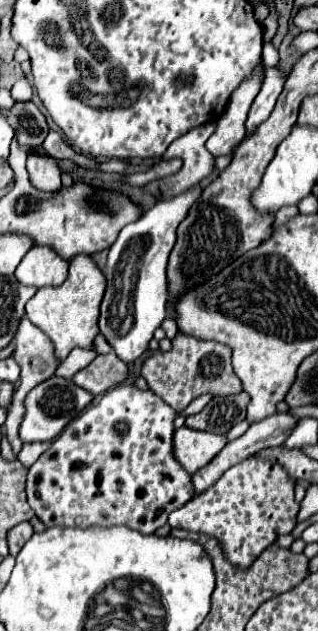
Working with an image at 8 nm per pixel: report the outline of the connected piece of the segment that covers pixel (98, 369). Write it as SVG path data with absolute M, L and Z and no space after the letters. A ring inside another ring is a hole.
M115 353L97 355L85 369L75 373L73 381L93 395L101 395L107 389L123 383L129 377L129 367L117 359Z

